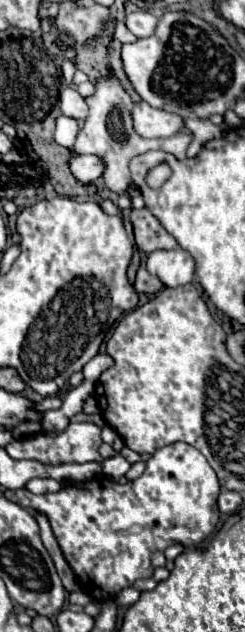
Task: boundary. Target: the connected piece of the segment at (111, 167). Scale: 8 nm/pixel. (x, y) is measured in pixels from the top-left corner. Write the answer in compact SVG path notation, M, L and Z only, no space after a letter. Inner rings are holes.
M108 74L98 78L96 82L96 90L92 96L86 98L86 104L90 108L90 114L78 134L78 140L74 144L74 150L78 154L96 154L102 158L104 162L104 182L108 186L108 190L116 192L116 194L124 194L130 186L130 172L128 172L128 162L136 156L136 154L144 154L148 150L166 150L176 154L178 158L186 156L188 144L192 140L190 132L178 132L170 138L156 138L156 140L146 140L140 138L134 128L132 128L132 118L130 118L130 110L132 110L132 98L128 96L128 92L124 90L124 86L120 84L120 80L116 78L116 74Z

